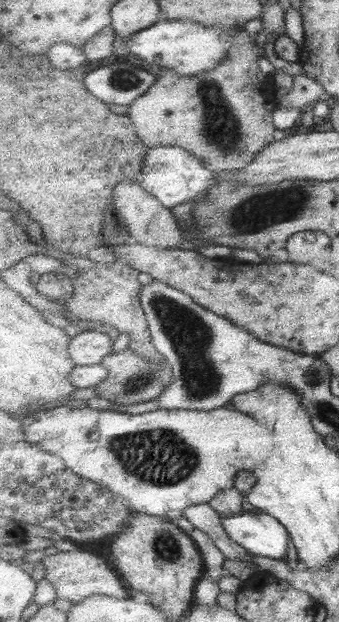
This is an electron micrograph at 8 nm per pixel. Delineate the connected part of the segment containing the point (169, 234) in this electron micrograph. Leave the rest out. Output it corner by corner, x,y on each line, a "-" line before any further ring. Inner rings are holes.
142,180
123,181
114,191
116,211
127,225
129,240
146,246
156,246
162,250
176,249
184,242
184,231
178,225
178,219
160,202
152,192
146,192

